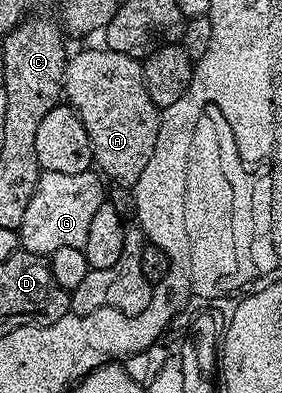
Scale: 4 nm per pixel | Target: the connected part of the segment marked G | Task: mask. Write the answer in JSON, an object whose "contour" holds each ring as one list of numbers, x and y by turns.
{"contour":[[94,169,76,174,42,171,33,200,29,200,29,208,25,208,25,220,21,220,17,231,20,247,40,256,50,256,57,248,82,250,85,240,89,240,93,215,105,200,102,181,104,179]]}

